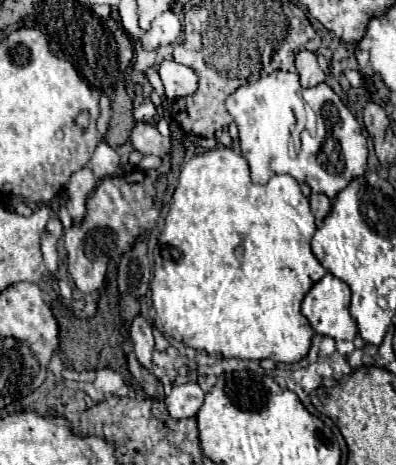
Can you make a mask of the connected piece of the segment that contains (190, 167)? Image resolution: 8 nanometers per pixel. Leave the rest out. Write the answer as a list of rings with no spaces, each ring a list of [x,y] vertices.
[[[215,148],[215,150],[207,150],[203,154],[193,156],[181,168],[179,186],[175,188],[173,204],[169,208],[165,228],[159,236],[159,248],[155,252],[155,276],[151,282],[151,300],[153,300],[157,322],[163,326],[163,332],[175,338],[177,342],[183,342],[189,348],[203,350],[207,354],[221,354],[223,358],[239,358],[239,360],[269,358],[275,362],[285,362],[285,364],[303,360],[311,348],[311,338],[315,332],[309,320],[301,314],[301,302],[305,294],[309,292],[309,288],[327,274],[327,270],[321,266],[321,262],[311,252],[311,238],[315,230],[317,226],[309,210],[309,200],[303,196],[299,182],[293,176],[273,174],[273,178],[265,186],[259,186],[259,184],[253,184],[249,178],[247,160],[241,154],[237,154],[233,148]]]

